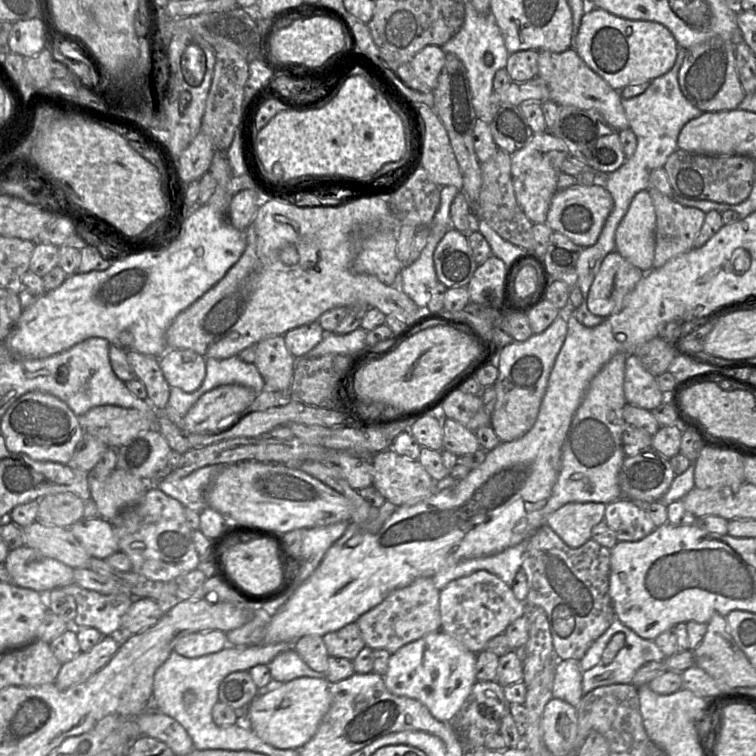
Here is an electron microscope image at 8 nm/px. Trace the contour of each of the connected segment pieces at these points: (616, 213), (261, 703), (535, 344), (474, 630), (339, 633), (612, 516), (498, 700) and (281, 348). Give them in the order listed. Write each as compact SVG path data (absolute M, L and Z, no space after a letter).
M678 46L675 64L666 74L653 79L642 94L621 100L629 121L629 127L637 137L637 148L634 154L627 158L624 164L615 172L598 173L598 181L611 194L614 205L597 242L581 250L575 267L578 274L577 285L581 289L583 300L579 307L572 310L572 314L586 327L595 327L606 319L589 311L587 307L588 294L604 258L616 249L616 230L626 215L634 196L639 191L650 188L649 177L651 172L664 167L668 157L678 149L678 136L682 128L690 120L699 117L703 113L685 98L679 86L678 72L686 52L686 49Z
M300 677L286 683L271 680L244 711L240 713L240 722L249 727L261 740L279 749L296 750L306 744L316 733L323 717L331 705L330 683L325 678Z
M560 315L542 333L533 334L523 342L513 341L500 351L499 373L494 384L496 403L490 425L501 442L516 440L535 424L548 380L568 330L567 316Z
M478 570L448 583L440 590L439 606L441 631L473 653L483 651L490 639L503 634L512 622L526 613L526 603L515 597L511 586L486 570Z
M357 622L322 636L329 656L354 660L366 646Z
M627 498L607 504L604 521L615 533L618 541L639 541L656 528L643 505Z
M476 681L472 690L464 701L458 712L451 721L451 726L461 743L464 750L475 750L477 748L484 748L485 739L492 734L499 733L502 720L505 716L510 714L510 703L505 699L503 687L496 681Z
M283 335L259 341L254 363L264 379L265 391L290 392L296 358L287 349Z

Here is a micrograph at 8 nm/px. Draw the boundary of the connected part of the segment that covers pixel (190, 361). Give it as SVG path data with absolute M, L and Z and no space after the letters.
M169 348L159 358L163 376L170 387L187 393L196 391L206 376L206 359L190 349Z

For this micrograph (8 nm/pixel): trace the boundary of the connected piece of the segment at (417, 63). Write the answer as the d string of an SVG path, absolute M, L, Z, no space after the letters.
M428 45L410 61L415 76L428 88L434 90L439 74L445 64L446 53L440 46Z

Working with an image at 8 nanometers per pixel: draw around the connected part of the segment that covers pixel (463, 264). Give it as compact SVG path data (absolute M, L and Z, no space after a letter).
M454 228L447 231L433 255L437 279L447 288L467 287L479 266L467 235Z

